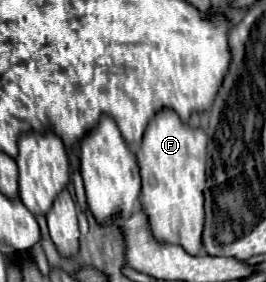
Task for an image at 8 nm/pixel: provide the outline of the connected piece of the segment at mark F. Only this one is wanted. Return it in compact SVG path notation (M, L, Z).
M161 110L149 122L143 144L137 152L137 164L143 180L141 206L149 218L155 240L161 244L177 244L193 256L203 250L205 148L207 134L201 128L183 124L173 110Z

